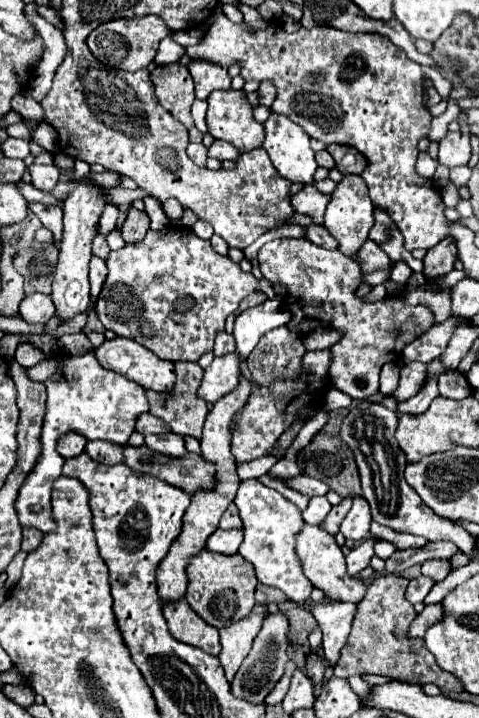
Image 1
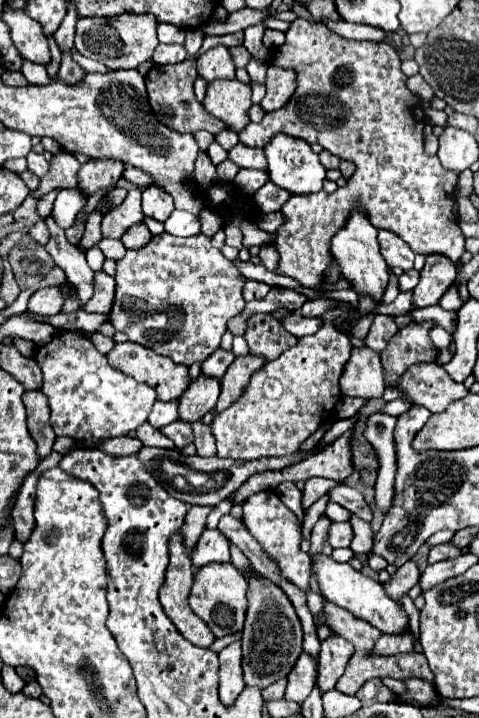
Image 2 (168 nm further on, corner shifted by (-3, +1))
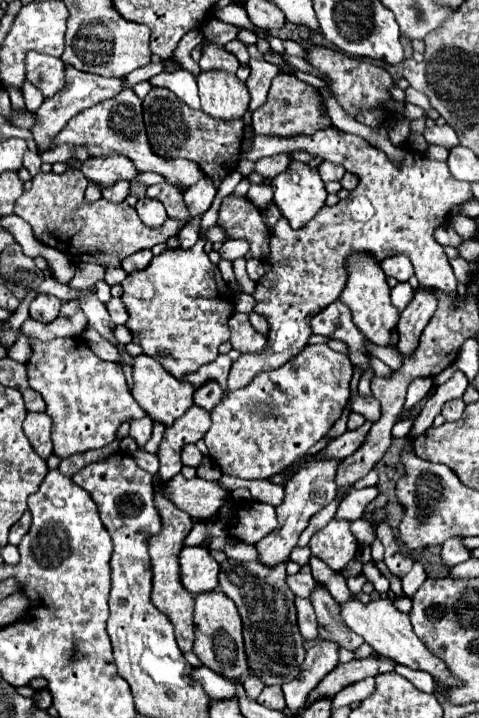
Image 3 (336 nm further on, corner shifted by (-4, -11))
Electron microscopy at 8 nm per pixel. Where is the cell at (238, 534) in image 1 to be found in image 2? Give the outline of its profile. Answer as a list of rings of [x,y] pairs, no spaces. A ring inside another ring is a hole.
[[[205,530],[199,536],[199,544],[195,544],[195,552],[191,552],[191,560],[195,568],[207,566],[211,562],[229,562],[229,542],[221,536],[219,530]]]

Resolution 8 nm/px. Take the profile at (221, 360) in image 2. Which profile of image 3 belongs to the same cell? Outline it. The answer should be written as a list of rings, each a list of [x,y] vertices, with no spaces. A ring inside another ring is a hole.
[[[208,380],[194,392],[194,402],[200,404],[202,408],[212,410],[222,400],[222,394],[224,394],[224,390],[214,380]]]

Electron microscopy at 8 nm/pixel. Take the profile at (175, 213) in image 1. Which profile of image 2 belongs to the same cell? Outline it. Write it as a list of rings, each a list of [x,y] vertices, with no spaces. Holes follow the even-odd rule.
[[[149,186],[143,190],[143,200],[141,200],[141,210],[145,216],[165,222],[169,218],[169,214],[173,212],[173,200],[171,196],[159,188],[159,186]]]

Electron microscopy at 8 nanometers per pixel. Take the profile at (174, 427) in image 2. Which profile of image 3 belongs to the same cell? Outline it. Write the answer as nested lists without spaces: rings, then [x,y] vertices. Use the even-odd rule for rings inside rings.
[[[186,444],[184,448],[182,448],[182,462],[186,464],[186,466],[194,466],[194,468],[198,468],[198,464],[200,464],[200,450],[196,448],[196,444]]]

